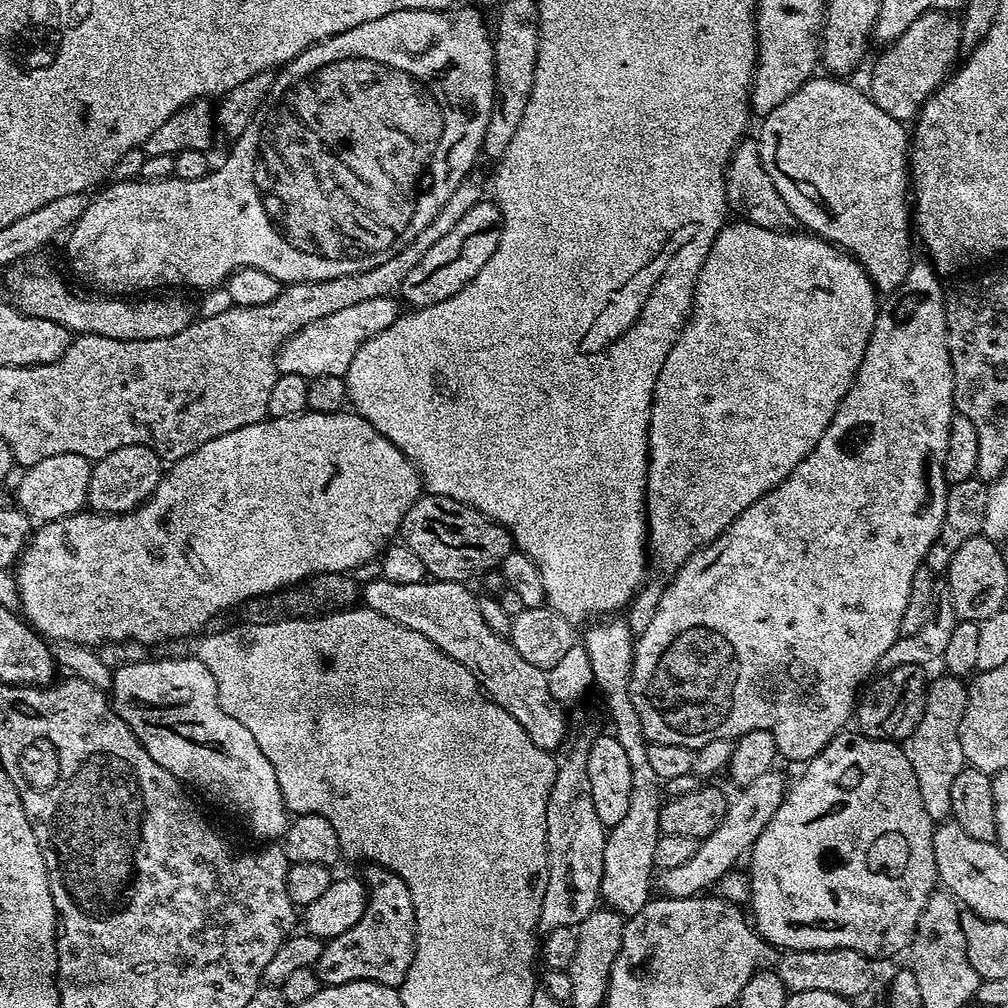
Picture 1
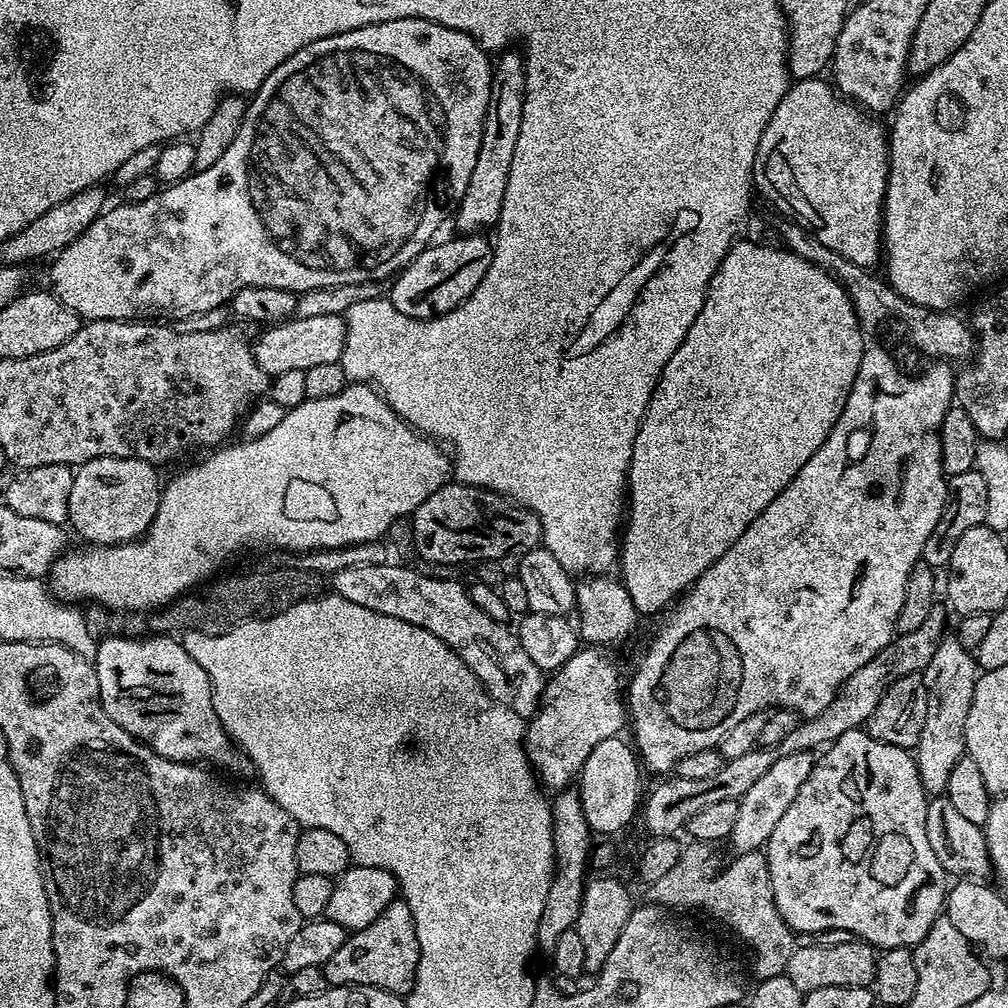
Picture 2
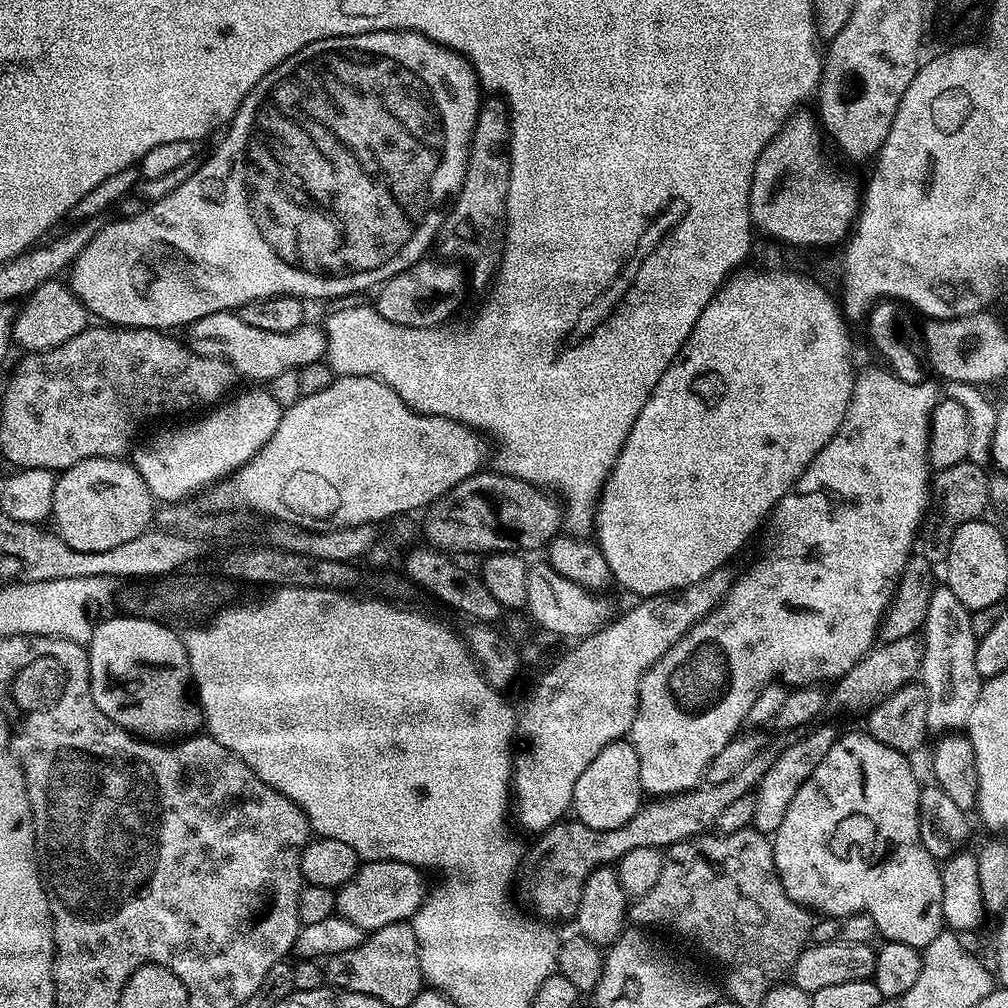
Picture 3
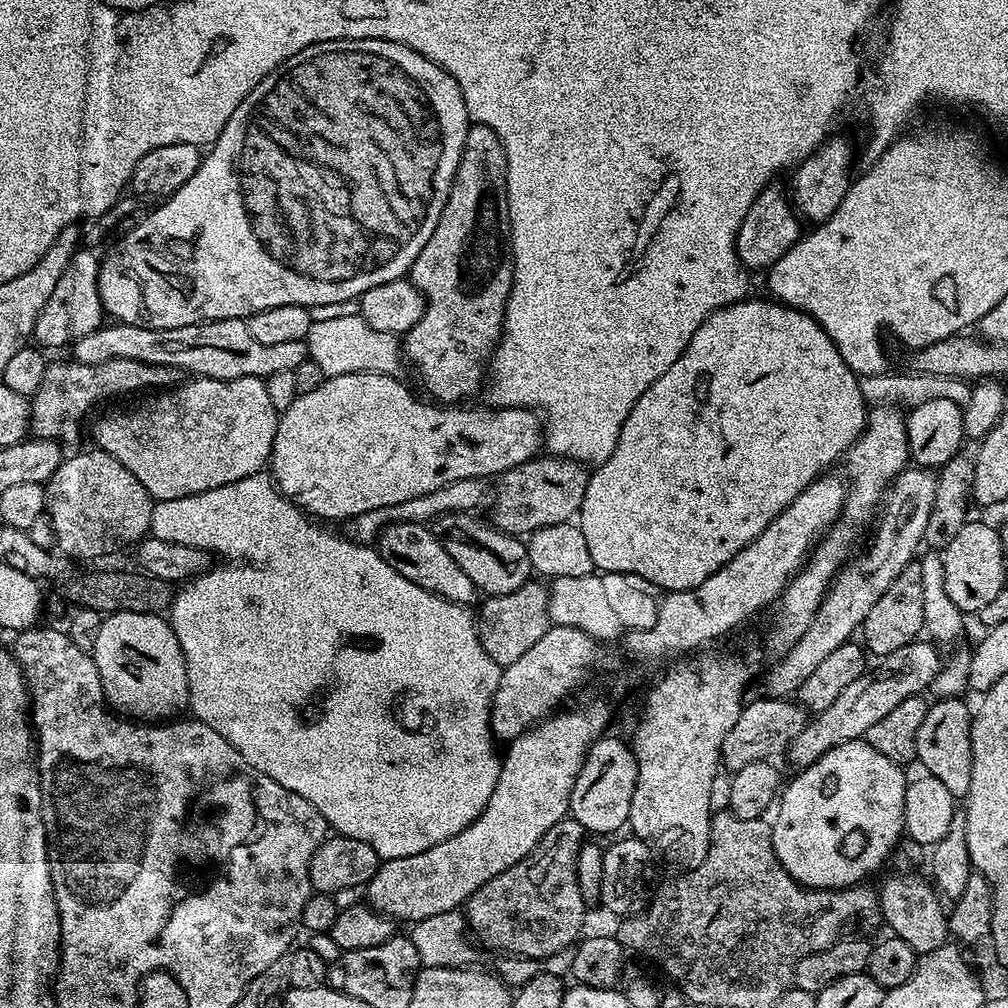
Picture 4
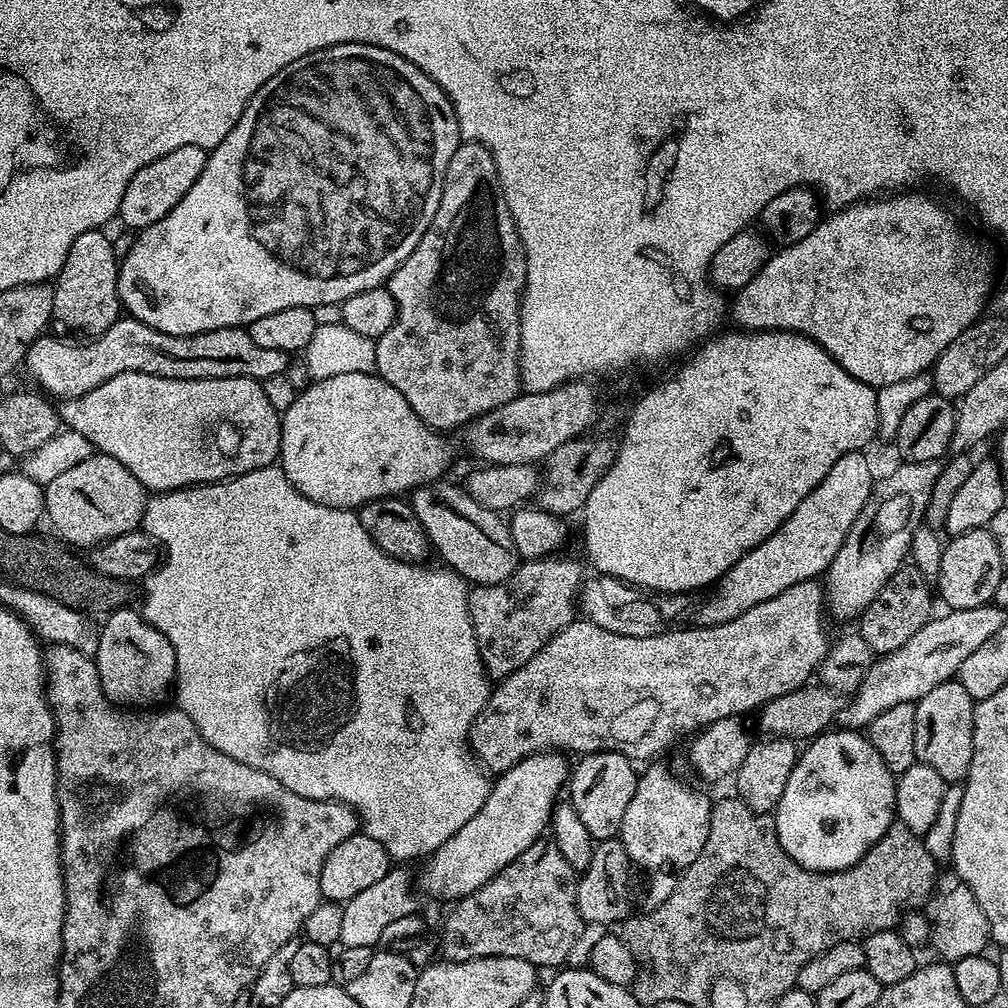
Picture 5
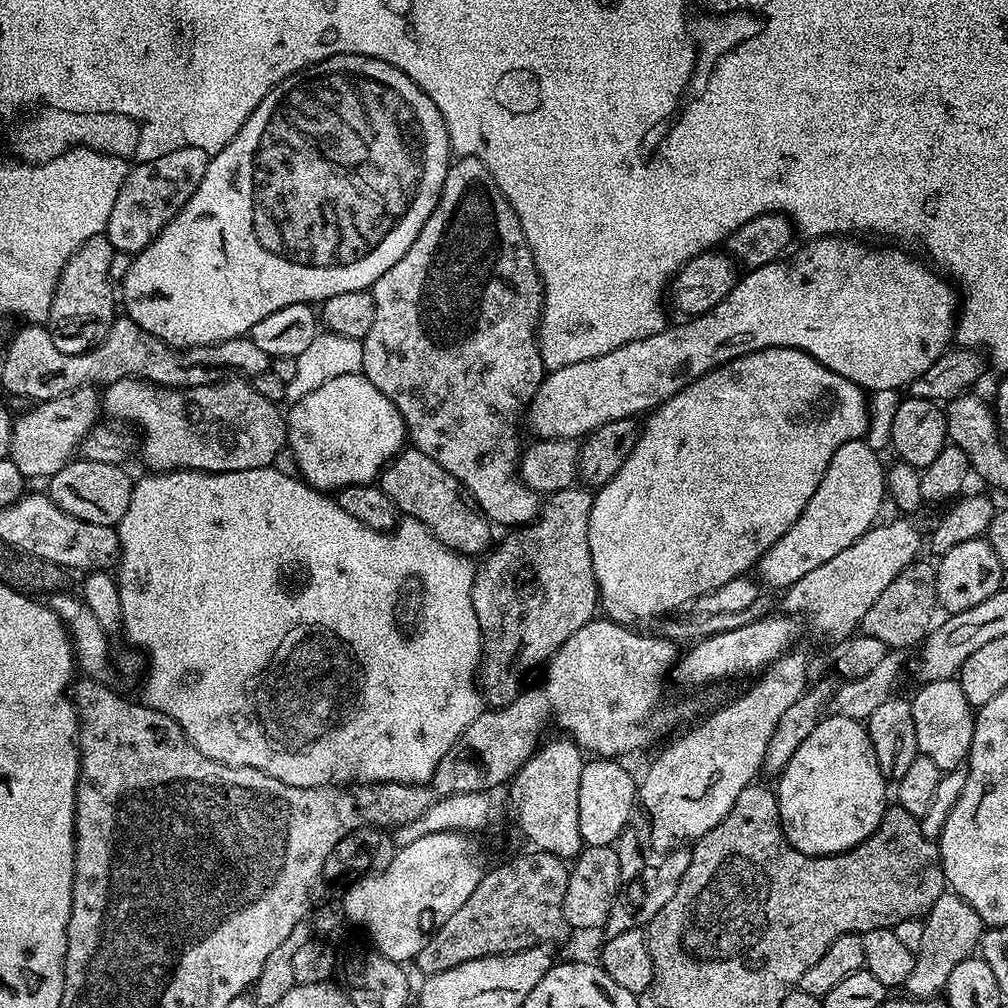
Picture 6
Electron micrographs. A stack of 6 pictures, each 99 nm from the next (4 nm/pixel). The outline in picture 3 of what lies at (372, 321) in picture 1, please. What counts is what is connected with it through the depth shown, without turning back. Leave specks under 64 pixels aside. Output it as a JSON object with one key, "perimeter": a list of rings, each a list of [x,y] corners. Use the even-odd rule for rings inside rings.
{"perimeter":[[[235,311],[206,314],[206,318],[198,318],[187,325],[187,332],[186,345],[194,354],[225,360],[237,377],[249,376],[252,382],[267,382],[291,368],[310,366],[310,362],[324,360],[327,351],[323,327],[316,325],[315,328],[312,322],[290,330],[290,334],[270,334],[268,330],[246,326]]]}

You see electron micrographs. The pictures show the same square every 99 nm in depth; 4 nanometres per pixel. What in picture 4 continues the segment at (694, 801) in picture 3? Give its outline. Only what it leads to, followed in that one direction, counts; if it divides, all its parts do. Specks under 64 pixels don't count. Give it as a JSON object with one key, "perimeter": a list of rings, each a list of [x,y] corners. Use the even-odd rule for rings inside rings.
{"perimeter":[[[565,818],[550,826],[522,862],[514,862],[510,870],[502,870],[502,874],[490,878],[468,900],[466,924],[471,935],[486,947],[504,952],[500,954],[537,962],[571,949],[585,931],[586,902],[576,883],[576,863],[584,843],[586,833],[577,820]]]}

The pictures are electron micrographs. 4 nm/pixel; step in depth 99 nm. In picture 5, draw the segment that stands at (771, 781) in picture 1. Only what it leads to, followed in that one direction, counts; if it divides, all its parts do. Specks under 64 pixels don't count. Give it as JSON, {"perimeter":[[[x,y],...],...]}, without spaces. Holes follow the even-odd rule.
{"perimeter":[[[991,602],[970,610],[948,610],[945,613],[945,616],[930,618],[926,626],[922,626],[922,630],[918,630],[918,634],[906,642],[906,646],[898,646],[898,650],[873,659],[866,678],[851,693],[840,711],[838,724],[841,729],[867,729],[868,724],[878,718],[878,714],[898,706],[898,702],[915,704],[930,694],[934,686],[942,686],[942,682],[953,679],[971,652],[978,650],[978,646],[982,646],[990,634],[1002,630],[1006,622],[1005,609],[997,608]]]}

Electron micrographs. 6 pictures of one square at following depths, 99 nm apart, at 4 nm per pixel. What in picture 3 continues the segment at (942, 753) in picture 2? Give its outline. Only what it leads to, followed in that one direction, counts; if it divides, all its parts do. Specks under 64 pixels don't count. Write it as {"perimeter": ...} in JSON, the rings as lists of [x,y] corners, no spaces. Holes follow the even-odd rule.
{"perimeter":[[[947,586],[933,587],[930,610],[922,629],[924,653],[919,683],[926,690],[926,722],[929,733],[947,734],[967,729],[970,710],[978,702],[982,677],[974,670],[974,654],[978,637],[972,632],[972,613]]]}

